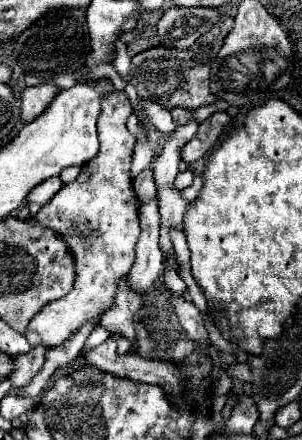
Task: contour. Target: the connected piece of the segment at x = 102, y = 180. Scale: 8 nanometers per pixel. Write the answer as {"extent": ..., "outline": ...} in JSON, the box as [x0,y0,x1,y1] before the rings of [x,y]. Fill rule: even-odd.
{"extent":[24,92,140,346],"outline":[[[124,92],[102,96],[102,116],[98,118],[100,152],[82,166],[82,172],[74,182],[66,184],[36,216],[32,216],[38,224],[56,230],[76,260],[76,284],[72,292],[42,306],[30,320],[24,336],[32,346],[60,346],[82,322],[110,310],[114,304],[116,282],[126,276],[134,264],[140,220],[130,180],[136,138],[126,130],[126,120],[132,112],[130,98]]]}

